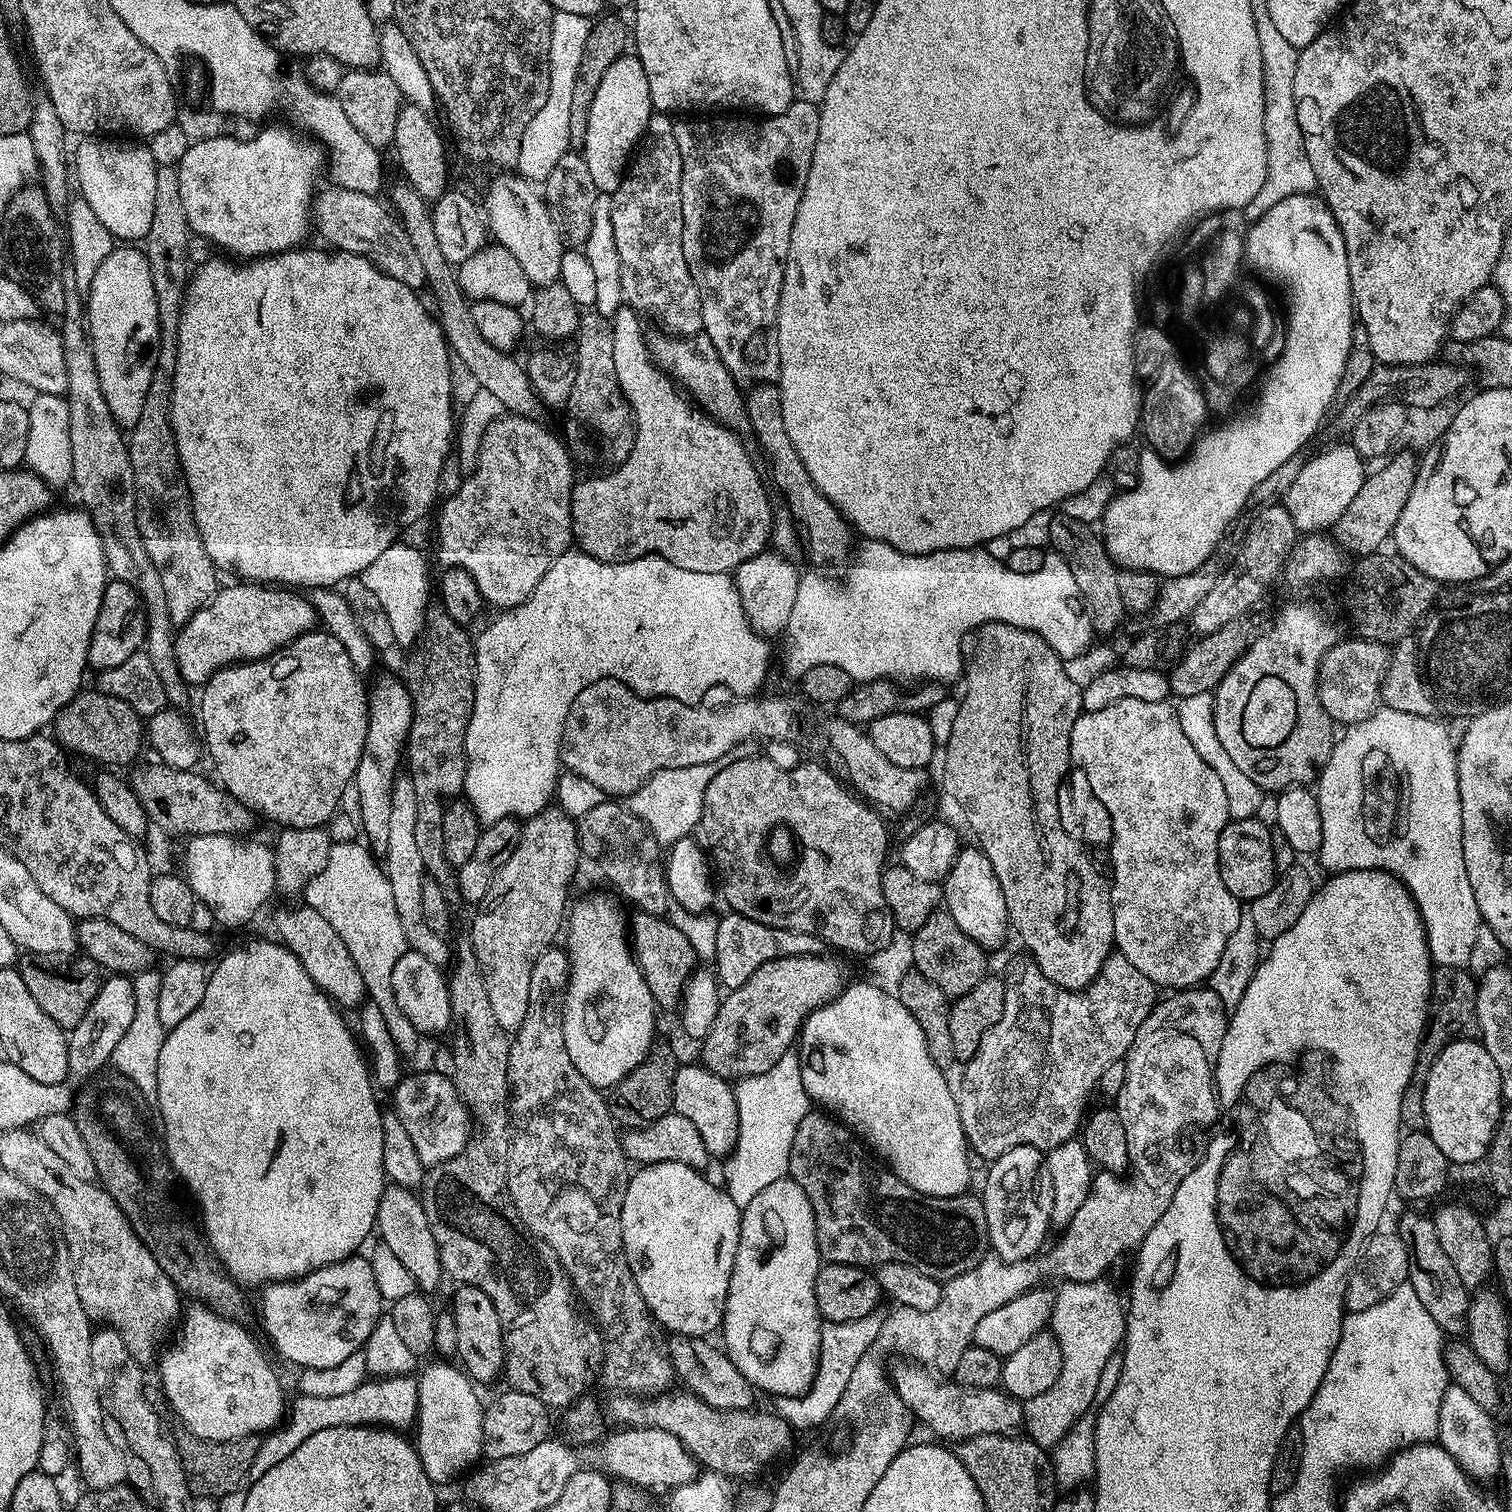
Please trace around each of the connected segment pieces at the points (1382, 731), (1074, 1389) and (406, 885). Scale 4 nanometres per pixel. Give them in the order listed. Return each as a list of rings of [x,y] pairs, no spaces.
[[[1383,706],[1377,707],[1372,715],[1366,717],[1361,724],[1353,724],[1347,729],[1344,737],[1337,739],[1332,746],[1332,753],[1324,769],[1320,771],[1314,784],[1314,793],[1321,811],[1322,842],[1318,851],[1320,864],[1329,868],[1329,873],[1353,872],[1354,870],[1374,870],[1389,872],[1404,883],[1405,888],[1412,894],[1412,901],[1420,911],[1424,923],[1424,935],[1428,938],[1428,952],[1432,956],[1433,965],[1454,966],[1463,968],[1470,958],[1471,946],[1474,945],[1475,934],[1482,924],[1480,911],[1474,902],[1474,890],[1470,890],[1470,878],[1466,874],[1466,858],[1462,854],[1462,802],[1458,794],[1458,766],[1456,765],[1457,741],[1452,740],[1448,728],[1439,724],[1432,716],[1406,714]]]
[[[1106,1278],[1090,1283],[1063,1281],[1055,1291],[1054,1310],[1051,1311],[1049,1329],[1058,1338],[1062,1350],[1062,1370],[1058,1382],[1042,1394],[1023,1401],[1027,1439],[1039,1448],[1051,1450],[1078,1422],[1083,1412],[1094,1402],[1096,1383],[1106,1370],[1106,1362],[1121,1347],[1127,1328],[1126,1310],[1122,1298]]]
[[[400,774],[392,785],[392,801],[390,802],[390,831],[382,846],[384,861],[382,867],[390,882],[390,894],[394,894],[394,910],[398,910],[398,922],[402,922],[402,930],[406,934],[406,942],[411,951],[428,957],[428,952],[444,952],[449,944],[445,937],[434,934],[430,926],[426,926],[426,918],[422,918],[422,886],[426,879],[422,854],[418,851],[414,835],[418,815],[418,798],[414,794],[414,782],[411,776]]]

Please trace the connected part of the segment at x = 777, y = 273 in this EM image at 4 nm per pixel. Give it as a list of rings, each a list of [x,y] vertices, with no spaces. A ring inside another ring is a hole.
[[[796,98],[777,116],[752,118],[756,120],[704,119],[708,118],[680,118],[674,123],[674,142],[678,142],[678,154],[682,154],[682,254],[686,254],[686,266],[690,266],[694,286],[698,286],[704,323],[702,332],[710,338],[737,384],[775,385],[780,379],[776,319],[784,281],[784,264],[780,261],[782,248],[772,246],[770,254],[774,260],[770,260],[770,256],[762,260],[760,254],[756,260],[746,260],[750,252],[740,252],[738,256],[738,250],[726,250],[722,246],[734,246],[734,240],[742,244],[742,228],[736,226],[736,194],[796,194],[798,188],[806,190],[806,178],[818,142],[820,110],[809,100]]]

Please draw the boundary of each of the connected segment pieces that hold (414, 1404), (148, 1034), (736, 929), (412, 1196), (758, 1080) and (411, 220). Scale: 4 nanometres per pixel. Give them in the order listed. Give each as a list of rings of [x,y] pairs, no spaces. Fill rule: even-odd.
[[[415,1375],[405,1376],[385,1376],[383,1378],[369,1378],[365,1380],[362,1386],[355,1390],[349,1390],[347,1394],[338,1394],[335,1398],[310,1398],[309,1396],[297,1395],[296,1401],[291,1401],[290,1407],[286,1412],[286,1419],[279,1426],[272,1429],[261,1439],[258,1446],[258,1454],[254,1454],[254,1466],[251,1470],[253,1477],[266,1474],[282,1458],[294,1454],[310,1434],[318,1434],[318,1430],[334,1430],[334,1426],[383,1426],[393,1430],[408,1430],[415,1425],[416,1415],[418,1414],[418,1386],[419,1379]]]
[[[156,970],[135,973],[131,977],[134,990],[134,1018],[131,1019],[130,1028],[123,1035],[114,1050],[111,1063],[116,1064],[115,1071],[119,1075],[130,1078],[134,1086],[144,1096],[145,1100],[152,1102],[156,1099],[158,1090],[158,1056],[162,1050],[162,1042],[166,1030],[162,1022],[158,1022],[158,990],[160,989],[161,973]]]
[[[731,910],[725,913],[717,922],[717,952],[714,961],[715,977],[725,989],[742,986],[755,968],[771,960],[783,956],[814,956],[825,951],[826,945],[819,936],[766,926],[762,922],[754,922],[754,918],[746,918]]]
[[[393,1183],[385,1187],[378,1202],[375,1231],[384,1239],[386,1246],[390,1246],[390,1251],[402,1261],[402,1266],[410,1270],[410,1278],[414,1278],[421,1293],[431,1294],[439,1286],[440,1279],[445,1279],[446,1273],[440,1261],[438,1246],[434,1242],[434,1234],[430,1234],[430,1222],[426,1222],[424,1203],[411,1189],[399,1188]]]
[[[790,1050],[770,1066],[762,1074],[745,1076],[734,1084],[736,1102],[738,1104],[738,1142],[736,1150],[723,1161],[724,1180],[722,1187],[731,1200],[741,1210],[750,1202],[754,1202],[757,1194],[762,1194],[770,1182],[778,1182],[788,1176],[788,1163],[790,1162],[790,1146],[794,1142],[794,1134],[798,1130],[798,1122],[806,1118],[810,1110],[810,1101],[806,1090],[802,1086],[802,1074],[800,1073],[800,1058],[795,1051]]]
[[[399,182],[392,188],[391,211],[400,225],[406,230],[406,238],[414,246],[418,259],[422,262],[422,270],[426,270],[426,284],[436,295],[436,304],[440,307],[438,319],[440,329],[444,331],[449,349],[454,353],[455,359],[464,363],[464,368],[477,381],[479,387],[490,390],[504,407],[504,412],[514,416],[529,418],[537,415],[536,411],[542,408],[540,397],[532,388],[532,378],[528,376],[523,367],[516,368],[515,360],[507,351],[490,346],[482,334],[478,334],[478,326],[474,326],[470,301],[456,281],[456,268],[442,255],[438,247],[438,238],[434,235],[434,222],[429,201],[423,200],[406,182]],[[460,359],[460,360],[459,360]]]

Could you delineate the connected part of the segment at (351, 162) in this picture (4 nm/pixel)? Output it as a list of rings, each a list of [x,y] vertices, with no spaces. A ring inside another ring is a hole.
[[[329,55],[311,56],[305,64],[309,81],[302,73],[294,73],[292,85],[288,88],[289,100],[284,104],[289,118],[293,120],[291,123],[297,129],[318,138],[326,149],[326,164],[330,172],[332,168],[332,176],[336,179],[333,180],[335,187],[379,197],[380,187],[384,184],[381,149],[375,148],[366,142],[366,138],[362,138],[362,134],[358,134],[357,128],[350,123],[350,118],[346,118],[346,110],[342,110],[342,102],[333,94],[341,82],[343,65]]]

